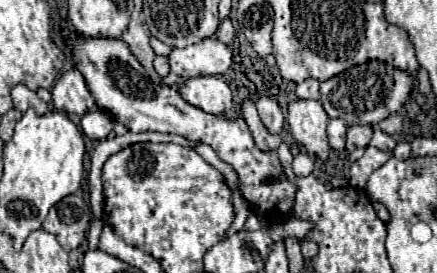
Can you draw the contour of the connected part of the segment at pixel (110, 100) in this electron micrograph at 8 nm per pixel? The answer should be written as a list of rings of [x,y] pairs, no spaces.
[[[60,19],[58,33],[64,39],[64,43],[72,51],[72,59],[80,73],[86,79],[88,89],[92,91],[92,97],[96,99],[100,109],[110,111],[118,123],[124,123],[130,131],[142,133],[142,131],[158,131],[158,133],[176,133],[192,141],[202,141],[210,145],[218,157],[226,163],[230,163],[240,181],[242,181],[242,195],[252,205],[254,213],[264,213],[262,207],[272,207],[272,213],[290,213],[294,205],[296,185],[292,185],[282,171],[280,159],[274,151],[264,153],[254,145],[254,139],[250,135],[250,129],[244,119],[226,119],[208,115],[202,109],[192,107],[186,103],[178,87],[168,85],[156,85],[150,81],[150,77],[144,73],[144,67],[138,63],[138,59],[130,53],[128,43],[124,39],[104,39],[104,37],[84,37],[78,35],[74,29],[68,27],[66,19]]]

